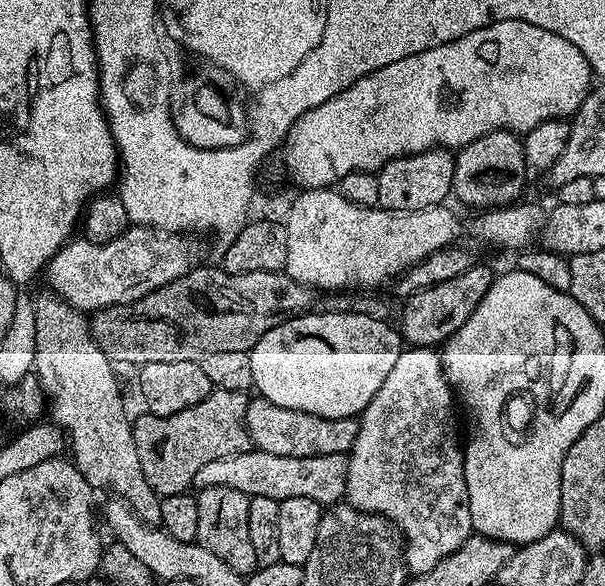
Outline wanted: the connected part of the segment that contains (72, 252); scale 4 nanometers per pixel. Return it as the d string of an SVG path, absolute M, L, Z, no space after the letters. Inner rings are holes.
M129 227L118 239L110 239L110 243L94 243L87 239L76 240L69 240L60 246L60 250L48 260L46 274L48 273L47 288L61 297L67 305L73 305L81 311L129 305L150 295L155 289L174 283L174 279L182 279L201 264L200 245L196 242L199 240L186 233L161 233L160 230L151 227Z

